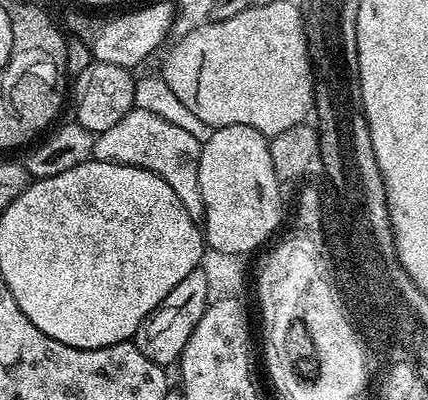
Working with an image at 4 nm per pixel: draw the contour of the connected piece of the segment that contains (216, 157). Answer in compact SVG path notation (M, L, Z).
M225 123L215 128L209 136L204 136L201 156L197 158L197 176L199 193L205 206L203 238L210 248L224 253L249 255L260 243L270 242L269 234L283 221L283 212L279 209L280 191L277 189L282 181L276 177L266 133L264 135L259 128L249 123Z

